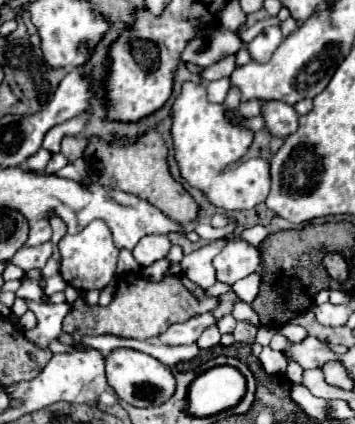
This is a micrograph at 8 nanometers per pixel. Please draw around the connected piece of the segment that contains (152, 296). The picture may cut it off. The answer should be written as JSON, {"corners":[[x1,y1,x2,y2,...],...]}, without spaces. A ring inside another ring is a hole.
{"corners":[[122,274,116,282,116,294,108,306,88,306,84,308,82,298,74,302,74,310,64,318,62,330,78,336,96,336,96,334,114,334,122,338,146,340,164,334,172,324,186,322,192,316,210,312,218,306,216,296,208,296,200,286,192,284,186,276,168,276,162,282,154,284,142,278,140,274]]}

